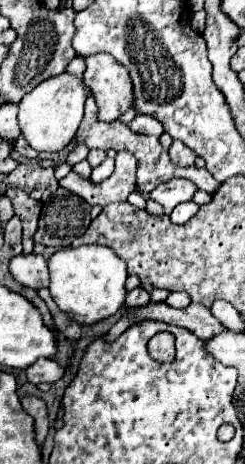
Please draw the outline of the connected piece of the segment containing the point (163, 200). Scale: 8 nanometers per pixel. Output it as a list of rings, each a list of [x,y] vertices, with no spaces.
[[[172,179],[168,183],[160,183],[152,193],[150,193],[150,199],[154,199],[156,203],[160,203],[164,207],[164,213],[170,215],[172,209],[178,205],[178,203],[184,203],[184,201],[190,201],[192,195],[194,195],[196,187],[194,183],[190,183],[188,179]]]

